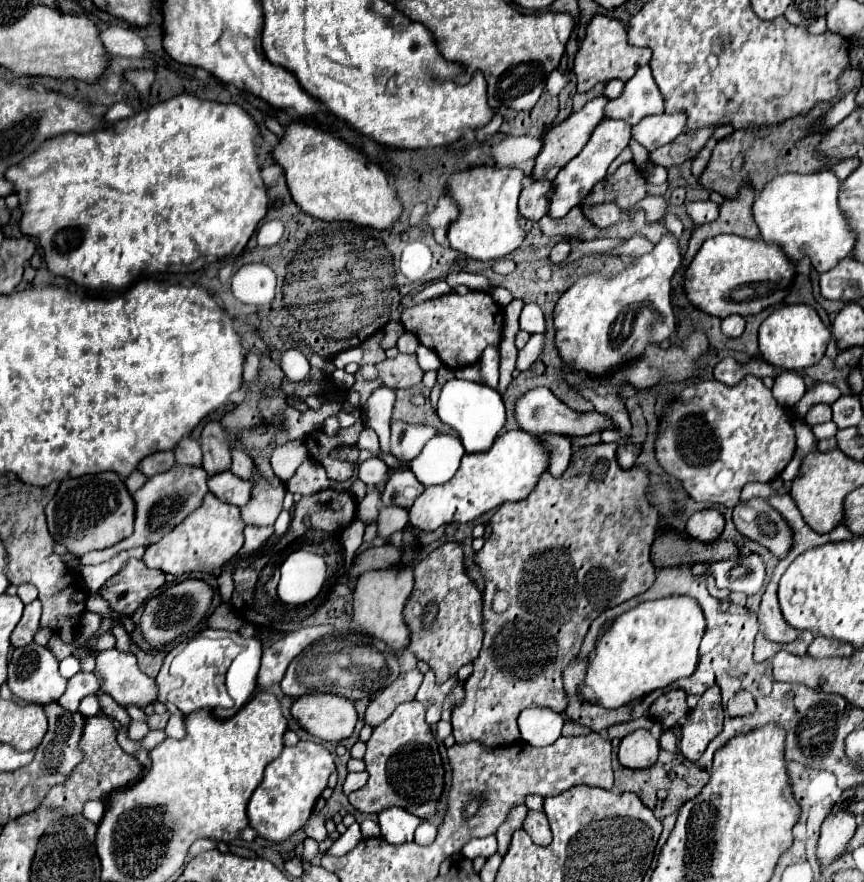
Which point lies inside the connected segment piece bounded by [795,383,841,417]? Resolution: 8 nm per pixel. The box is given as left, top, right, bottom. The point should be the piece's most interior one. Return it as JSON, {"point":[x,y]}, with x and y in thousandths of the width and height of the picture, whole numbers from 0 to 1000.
{"point":[954,444]}

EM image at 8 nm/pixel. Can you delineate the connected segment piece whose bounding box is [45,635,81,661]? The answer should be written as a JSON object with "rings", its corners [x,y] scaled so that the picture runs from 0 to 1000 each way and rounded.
{"rings":[[[61,720],[52,734],[54,734],[54,736],[57,736],[57,738],[59,738],[59,740],[61,740],[61,743],[64,743],[68,749],[71,749],[73,745],[82,743],[82,740],[84,740],[87,736],[91,736],[94,731],[78,731],[78,729],[73,729],[73,727],[71,727],[66,720]]]}

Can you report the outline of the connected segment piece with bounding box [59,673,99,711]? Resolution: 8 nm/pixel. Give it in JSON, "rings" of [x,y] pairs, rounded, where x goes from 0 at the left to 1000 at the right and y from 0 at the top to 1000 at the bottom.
{"rings":[[[89,763],[78,772],[78,783],[68,793],[68,797],[80,806],[89,806],[94,793],[112,783],[115,783],[115,774],[112,768],[108,768],[108,763]]]}

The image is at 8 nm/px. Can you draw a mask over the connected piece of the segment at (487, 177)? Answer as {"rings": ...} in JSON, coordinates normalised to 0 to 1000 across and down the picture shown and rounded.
{"rings":[[[552,189],[529,196],[520,203],[520,221],[534,237],[534,244],[517,262],[520,278],[552,296],[575,296],[596,285],[610,269],[601,244],[601,219],[605,214],[603,192],[573,192]]]}

